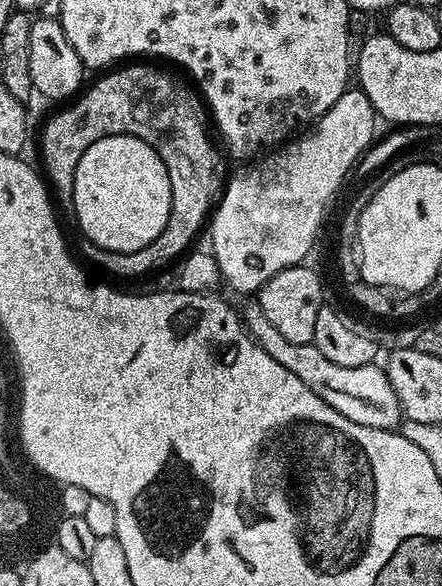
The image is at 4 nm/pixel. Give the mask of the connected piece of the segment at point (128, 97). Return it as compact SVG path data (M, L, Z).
M131 62L111 70L116 72L108 71L103 74L108 76L101 77L96 84L88 83L70 103L63 106L68 108L63 108L48 118L47 125L43 128L44 169L42 168L42 171L57 196L59 191L63 202L70 201L73 194L73 178L77 170L77 162L81 162L81 154L85 154L85 150L89 150L89 146L93 146L93 142L101 138L110 136L141 138L141 142L157 150L160 158L165 158L163 150L167 150L167 136L169 132L173 132L171 130L173 118L167 112L167 106L163 106L155 98L149 86L149 76L161 74L164 69L152 66L150 63L143 63L147 62Z

